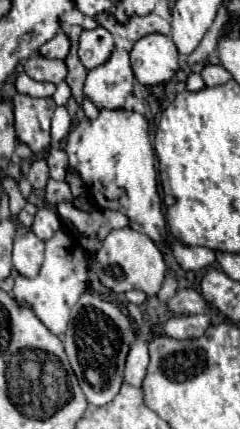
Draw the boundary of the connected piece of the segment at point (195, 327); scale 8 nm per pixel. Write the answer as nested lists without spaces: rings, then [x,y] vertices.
[[[171,316],[165,324],[163,324],[163,330],[167,336],[171,338],[179,338],[179,340],[185,340],[185,338],[197,338],[203,334],[205,328],[209,328],[211,320],[209,316]]]

